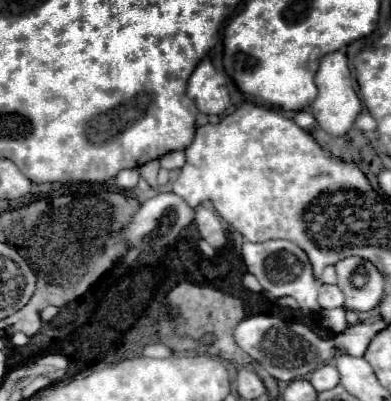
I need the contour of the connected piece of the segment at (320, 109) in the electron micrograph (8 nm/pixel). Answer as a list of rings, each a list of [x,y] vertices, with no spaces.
[[[335,51],[335,53],[329,53],[325,55],[321,61],[319,61],[319,69],[317,69],[317,75],[315,75],[315,83],[317,83],[317,97],[315,101],[311,103],[311,113],[313,117],[317,119],[319,127],[323,131],[327,131],[329,135],[345,135],[351,125],[355,123],[355,117],[359,115],[361,111],[361,101],[351,85],[351,75],[349,75],[349,67],[347,67],[347,57],[343,51]]]

